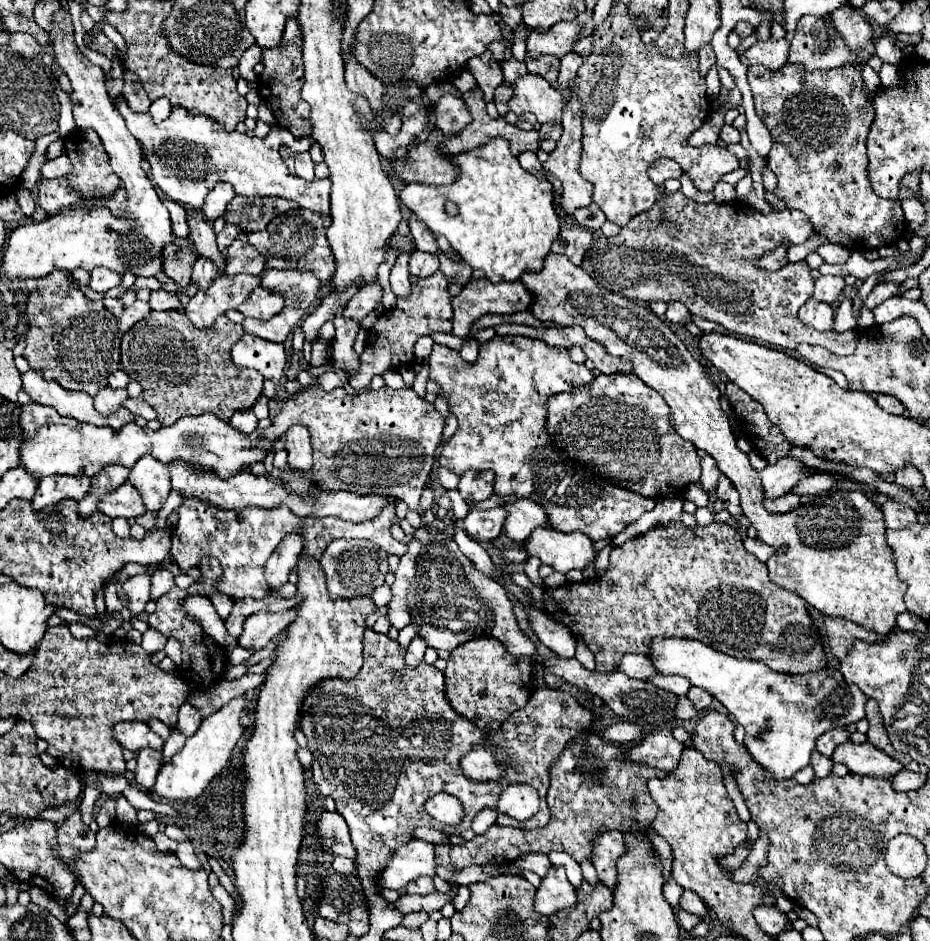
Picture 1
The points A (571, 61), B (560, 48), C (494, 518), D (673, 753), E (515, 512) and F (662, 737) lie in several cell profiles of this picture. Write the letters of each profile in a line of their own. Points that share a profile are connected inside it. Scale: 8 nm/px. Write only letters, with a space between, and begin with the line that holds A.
A
B
C
D F
E

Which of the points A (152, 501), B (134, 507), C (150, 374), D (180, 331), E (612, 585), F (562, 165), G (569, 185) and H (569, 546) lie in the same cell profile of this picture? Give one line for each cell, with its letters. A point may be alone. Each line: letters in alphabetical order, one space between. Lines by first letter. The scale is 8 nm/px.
A
B
C D
E
F G
H

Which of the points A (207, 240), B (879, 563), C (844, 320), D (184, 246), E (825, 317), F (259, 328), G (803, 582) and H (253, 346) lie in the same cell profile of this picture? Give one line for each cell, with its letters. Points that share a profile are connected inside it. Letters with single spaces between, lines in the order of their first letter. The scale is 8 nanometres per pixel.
A
B G
C
D
E
F
H

